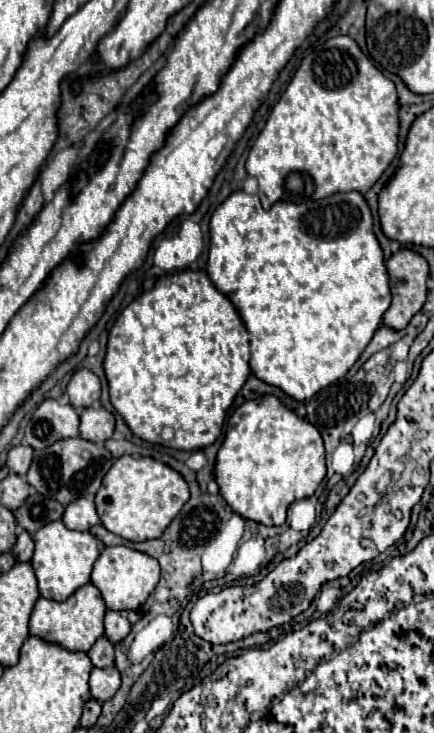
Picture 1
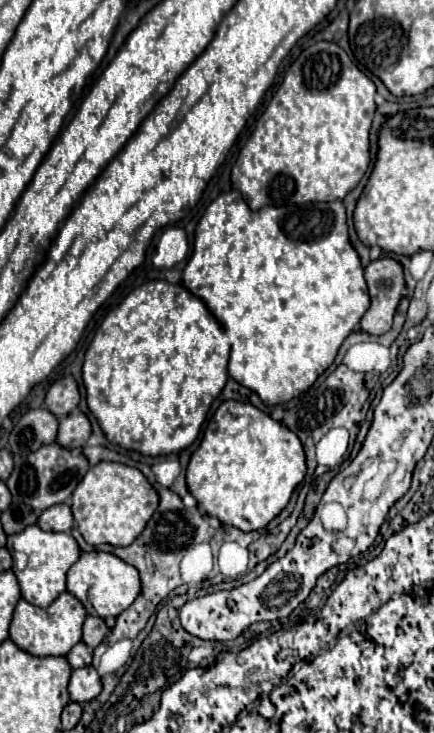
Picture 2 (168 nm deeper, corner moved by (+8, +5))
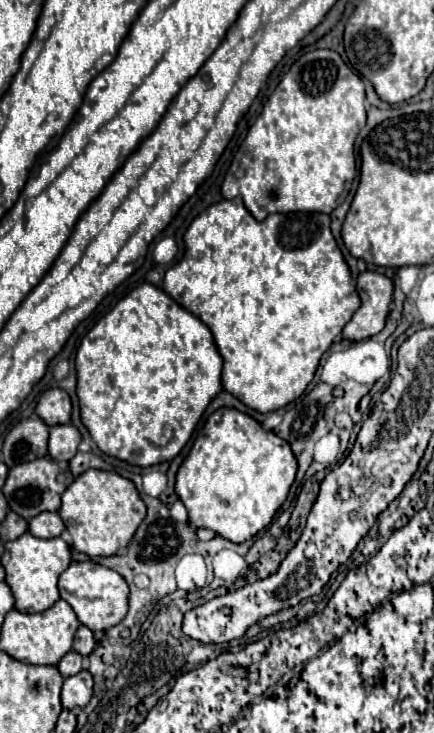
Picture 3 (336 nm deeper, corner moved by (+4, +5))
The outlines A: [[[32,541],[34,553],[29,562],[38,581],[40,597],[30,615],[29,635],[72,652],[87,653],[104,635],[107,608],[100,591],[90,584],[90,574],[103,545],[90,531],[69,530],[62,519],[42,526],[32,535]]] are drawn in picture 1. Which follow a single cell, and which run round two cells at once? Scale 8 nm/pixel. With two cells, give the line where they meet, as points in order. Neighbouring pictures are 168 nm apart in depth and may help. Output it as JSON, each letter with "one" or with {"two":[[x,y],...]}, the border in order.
{"A":{"two":[[89,583],[81,585],[66,599],[61,601],[40,597]]}}

